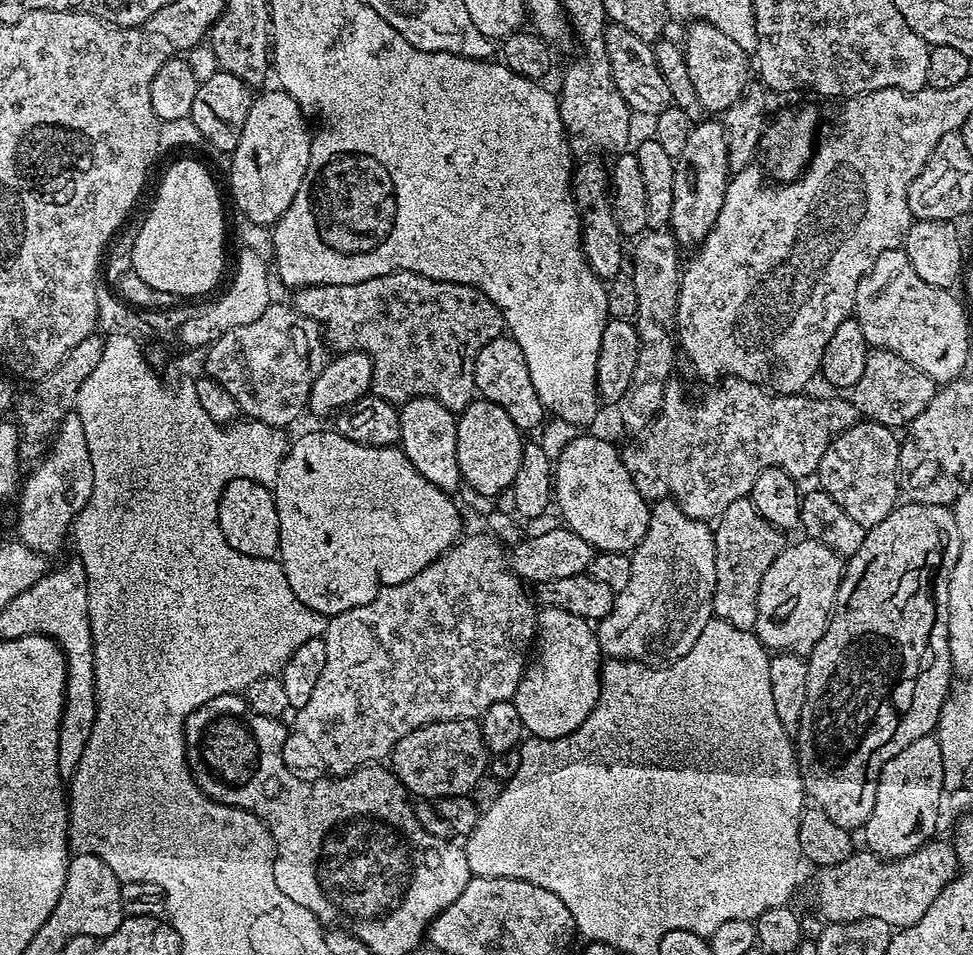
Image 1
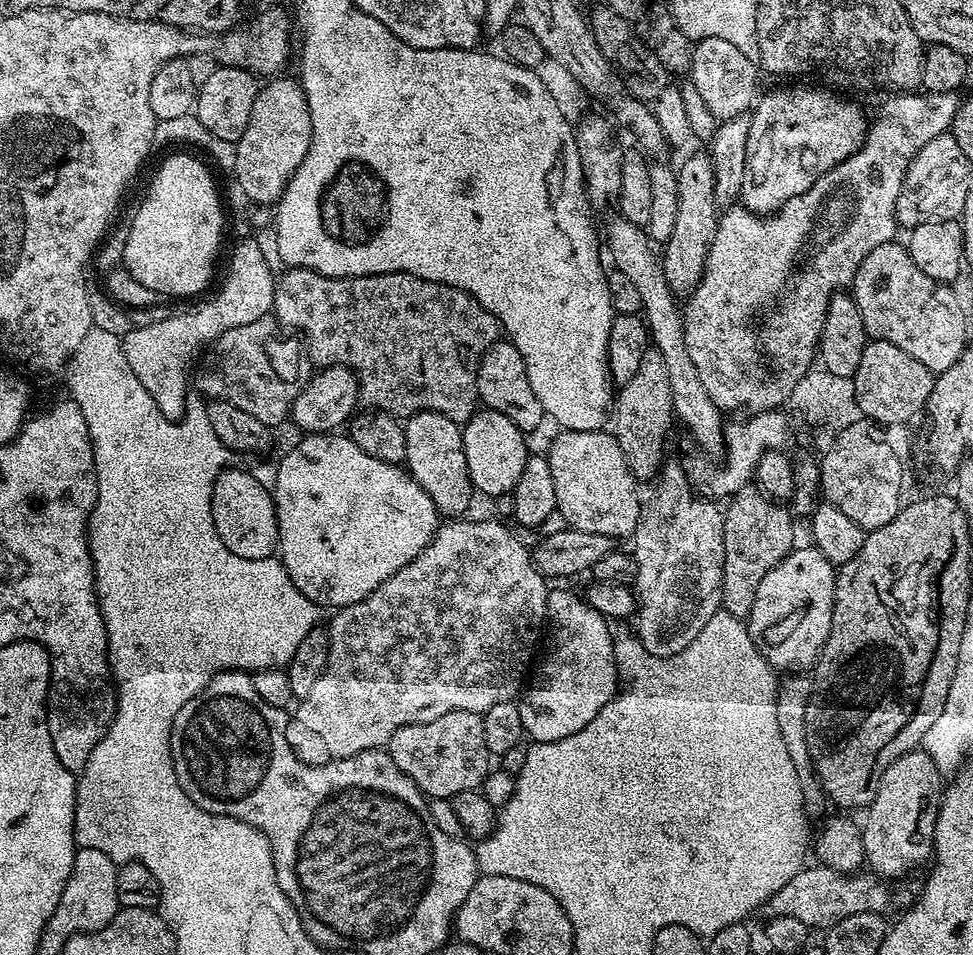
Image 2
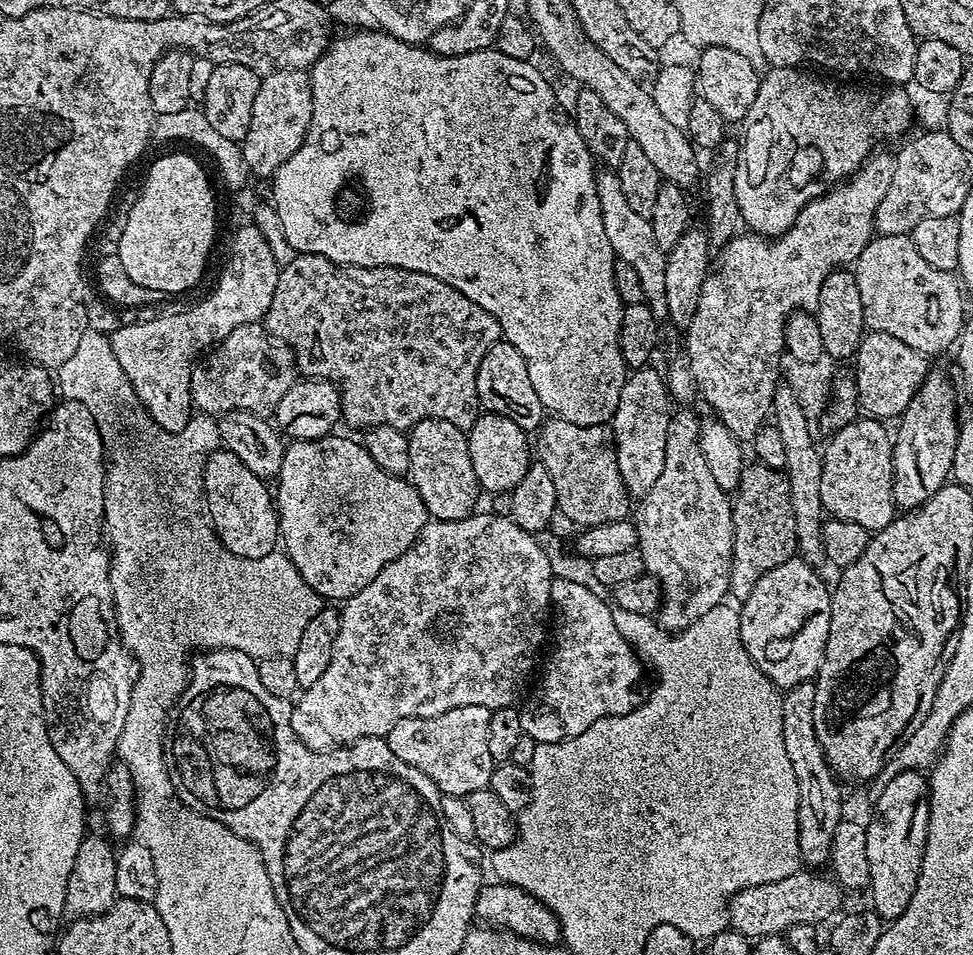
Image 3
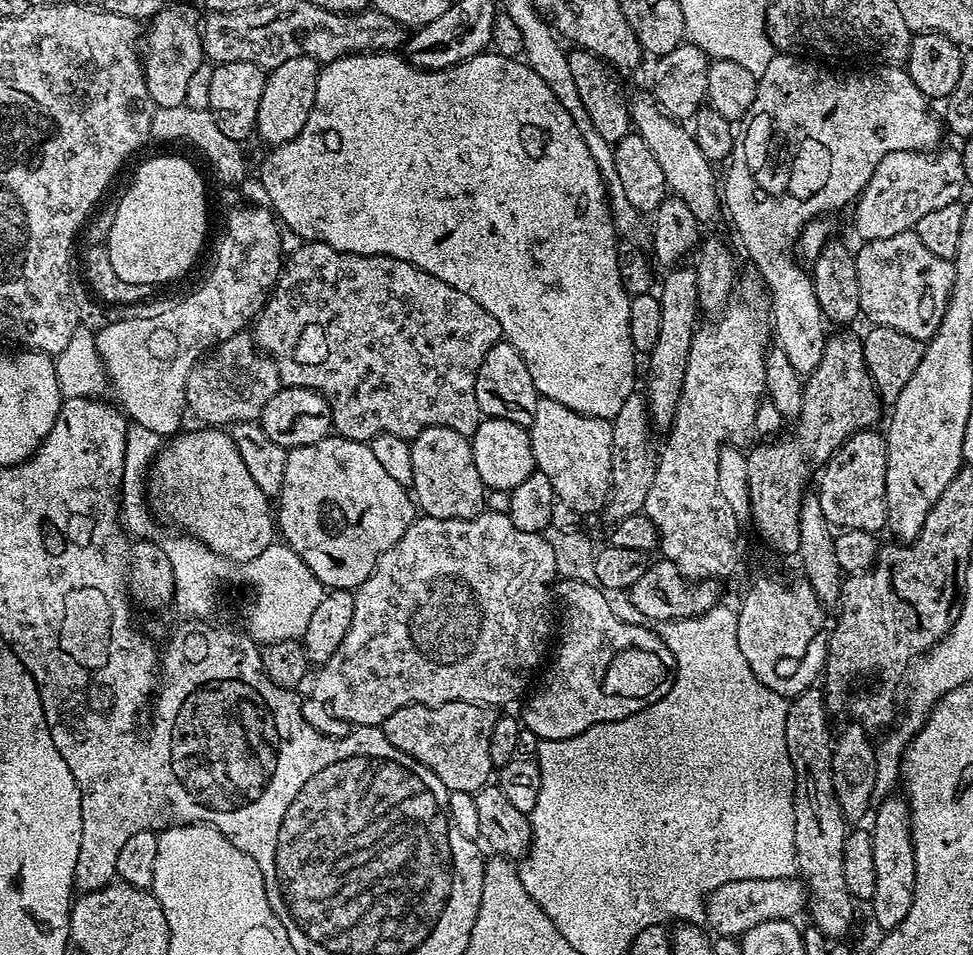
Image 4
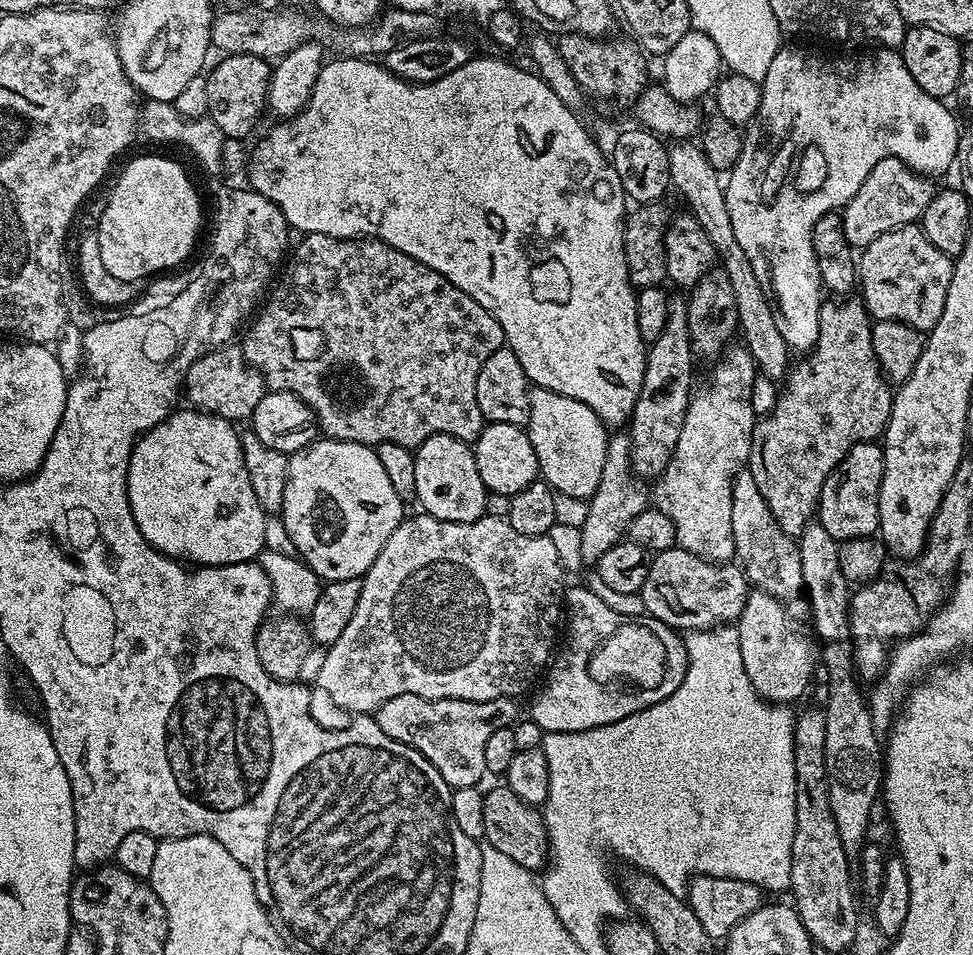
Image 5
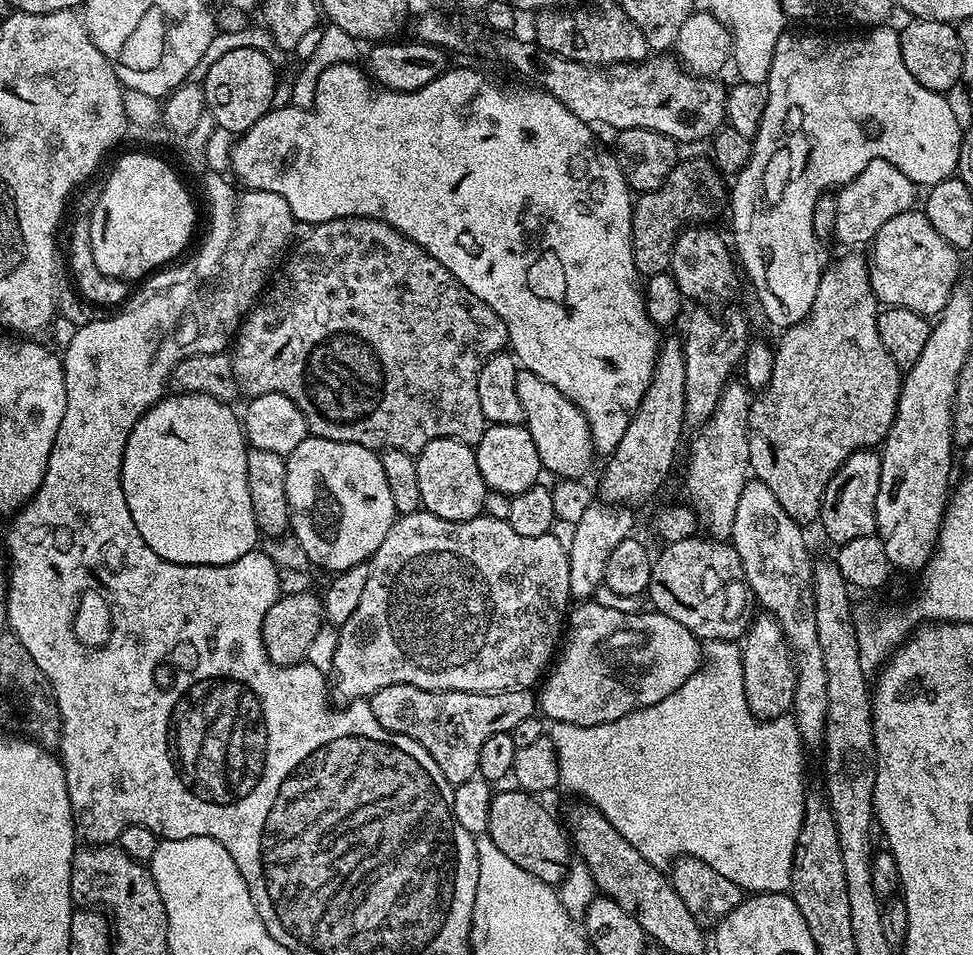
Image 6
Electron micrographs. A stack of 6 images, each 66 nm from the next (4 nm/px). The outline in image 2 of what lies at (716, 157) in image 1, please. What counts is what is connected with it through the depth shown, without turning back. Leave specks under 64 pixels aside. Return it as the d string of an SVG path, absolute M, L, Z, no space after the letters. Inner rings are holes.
M707 151L696 152L693 156L686 157L684 165L679 165L676 177L678 219L674 225L674 234L670 234L667 244L663 245L662 263L666 282L670 282L673 296L687 298L692 295L706 270L706 258L710 254L714 234L718 234L721 213L714 198L714 166Z

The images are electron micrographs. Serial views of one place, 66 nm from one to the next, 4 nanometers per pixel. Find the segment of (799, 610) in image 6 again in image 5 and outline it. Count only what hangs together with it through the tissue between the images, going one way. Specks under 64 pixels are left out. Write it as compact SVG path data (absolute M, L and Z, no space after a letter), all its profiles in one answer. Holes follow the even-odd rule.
M741 470L732 477L730 526L736 547L735 559L753 589L770 594L785 606L791 606L804 596L800 545L778 526L758 490L758 482L754 482L754 474L747 470Z

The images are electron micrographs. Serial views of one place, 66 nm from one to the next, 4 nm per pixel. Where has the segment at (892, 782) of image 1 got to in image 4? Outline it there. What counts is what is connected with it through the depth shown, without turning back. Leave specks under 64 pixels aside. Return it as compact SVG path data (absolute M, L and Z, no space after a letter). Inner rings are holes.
M900 794L888 796L880 806L874 809L871 820L875 885L874 898L870 901L870 908L872 908L870 916L878 922L878 926L891 930L899 926L902 918L906 918L906 914L910 914L910 906L914 902L916 867L907 799Z

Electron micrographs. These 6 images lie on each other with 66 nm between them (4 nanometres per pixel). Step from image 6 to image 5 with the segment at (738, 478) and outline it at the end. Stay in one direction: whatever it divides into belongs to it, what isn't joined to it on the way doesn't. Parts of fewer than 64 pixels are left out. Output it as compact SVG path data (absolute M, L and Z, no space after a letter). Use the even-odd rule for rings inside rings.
M729 346L715 357L716 365L708 376L704 388L697 387L688 402L686 418L682 422L682 434L678 434L678 446L670 462L660 473L651 489L654 507L666 514L674 524L676 544L703 560L728 562L735 557L736 547L730 526L730 502L732 501L732 477L747 465L752 431L758 417L750 406L750 390L758 374L755 358L743 346Z

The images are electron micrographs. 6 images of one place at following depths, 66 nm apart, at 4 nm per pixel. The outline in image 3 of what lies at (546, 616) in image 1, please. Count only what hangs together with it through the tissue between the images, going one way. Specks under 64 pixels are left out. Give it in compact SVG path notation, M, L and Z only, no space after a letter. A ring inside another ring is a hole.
M553 579L550 586L550 598L552 599L551 607L554 609L554 620L556 616L556 641L552 644L552 653L548 656L548 661L544 664L544 673L540 676L540 681L536 684L536 689L532 693L527 693L526 699L519 705L520 717L522 718L522 730L526 736L534 738L537 744L553 744L554 742L562 742L574 738L578 734L582 734L582 730L586 730L590 726L594 726L594 722L598 722L598 718L606 718L607 716L621 716L630 710L634 710L642 702L642 696L636 693L636 687L640 684L640 664L641 657L638 655L635 647L628 643L626 638L618 634L617 627L611 621L611 607L602 597L599 591L592 592L593 589L586 585L578 585L575 582L568 582L559 579Z

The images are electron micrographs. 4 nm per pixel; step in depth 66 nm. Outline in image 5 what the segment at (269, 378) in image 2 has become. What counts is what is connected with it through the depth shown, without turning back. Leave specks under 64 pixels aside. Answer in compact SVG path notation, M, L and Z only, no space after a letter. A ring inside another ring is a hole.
M236 342L213 348L211 352L205 352L198 357L188 368L182 385L183 395L188 395L187 403L191 407L233 422L247 421L254 406L262 402L265 391L264 377L257 368L249 366L248 360L244 357L243 347Z

